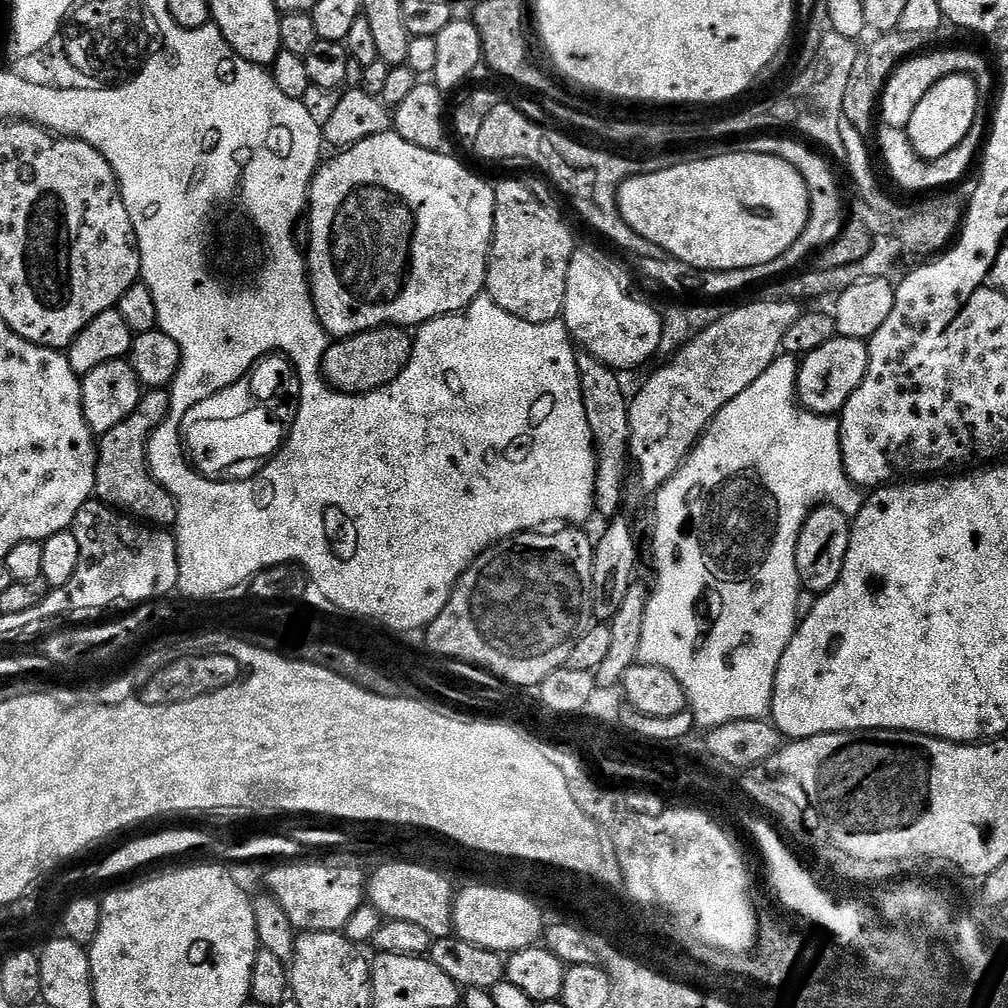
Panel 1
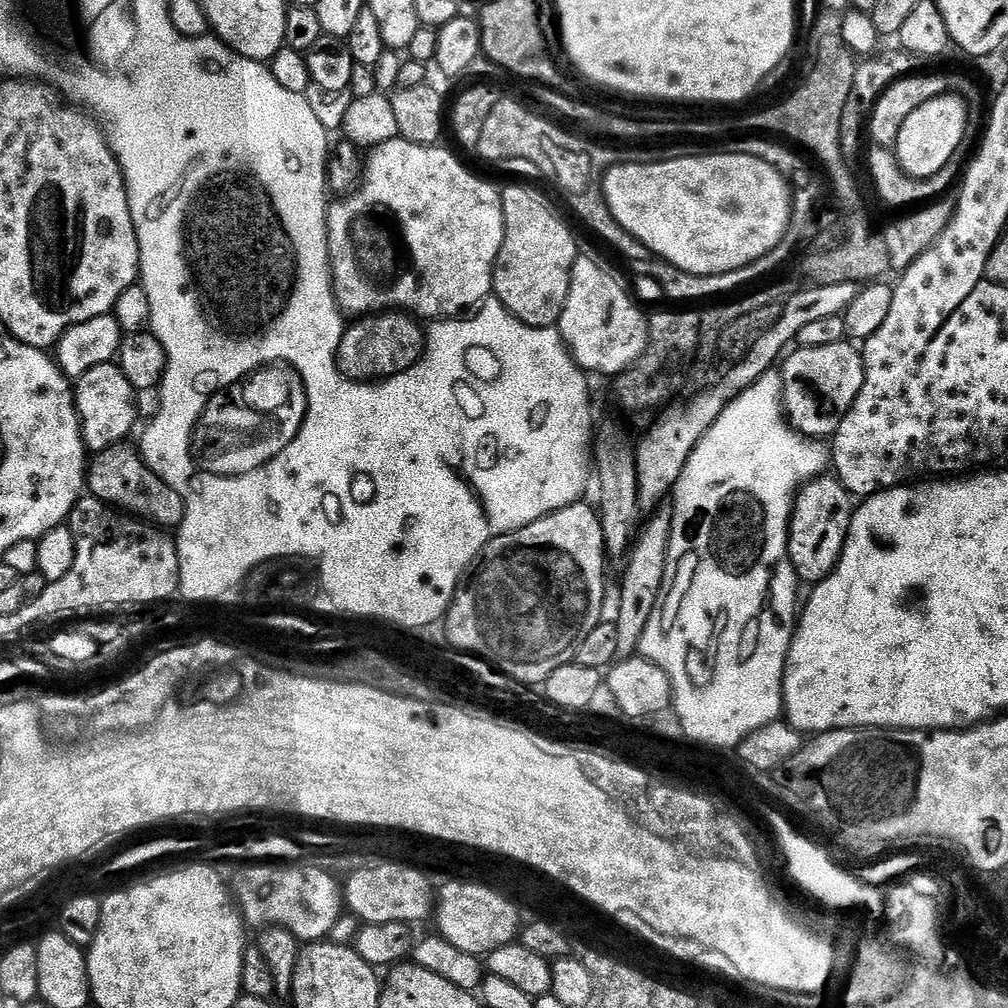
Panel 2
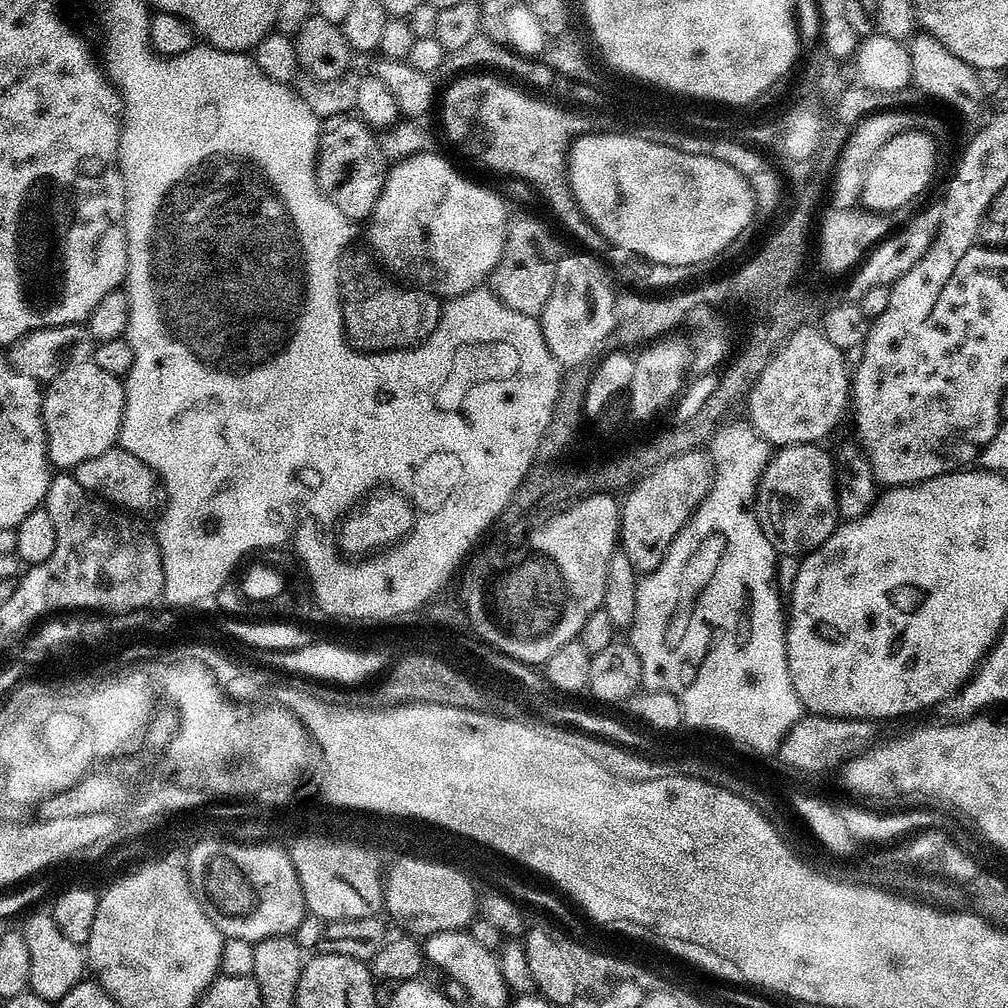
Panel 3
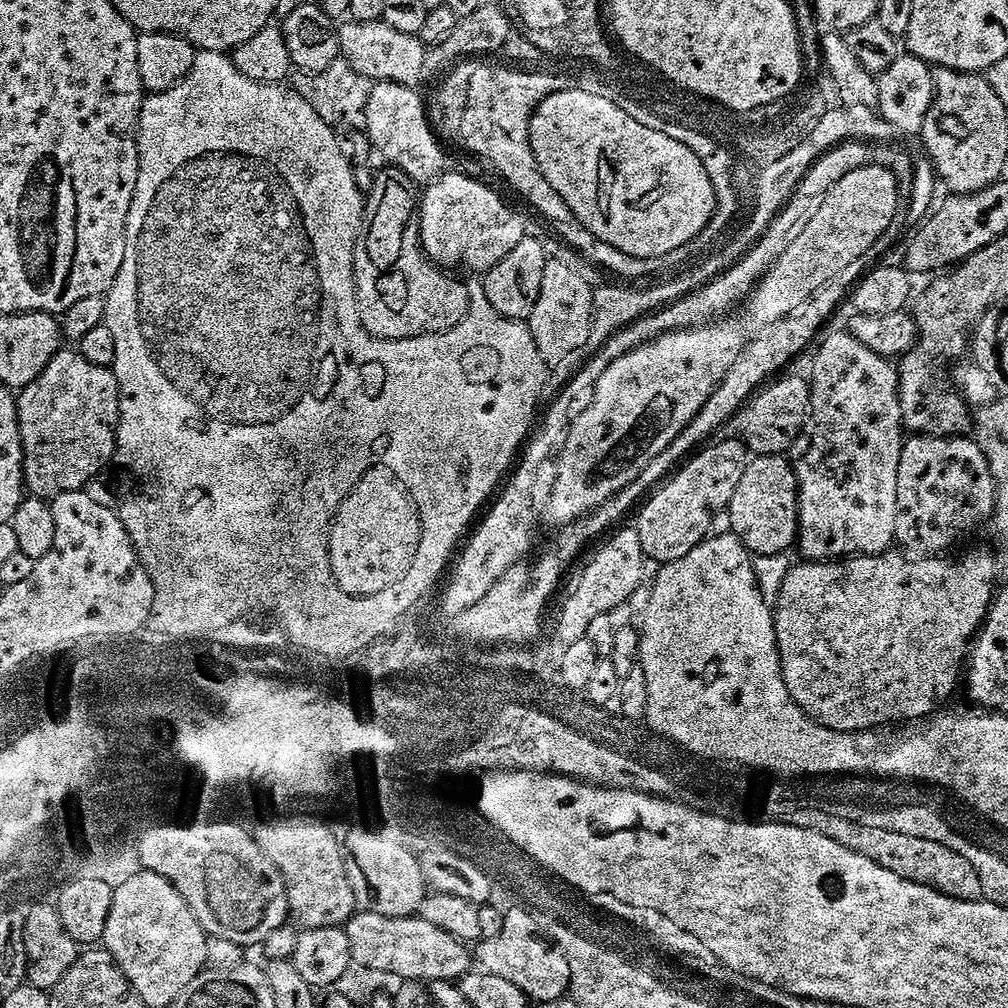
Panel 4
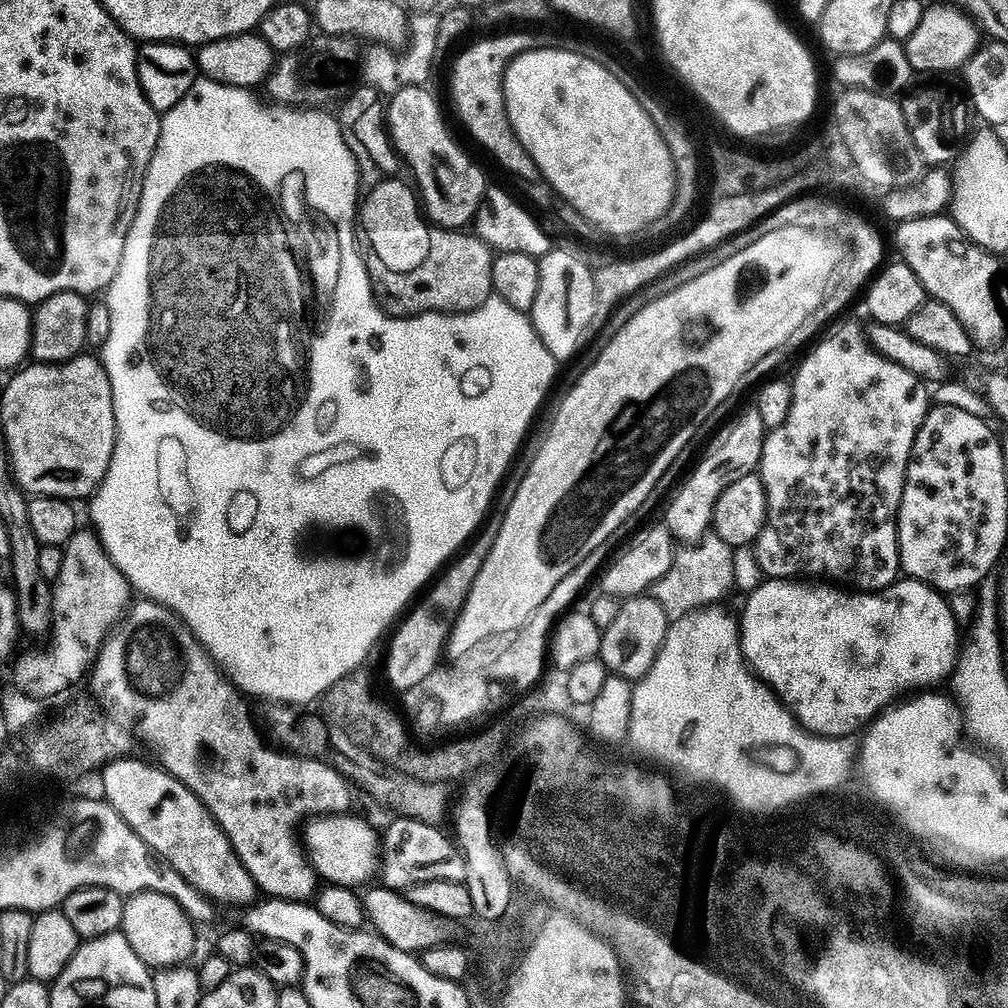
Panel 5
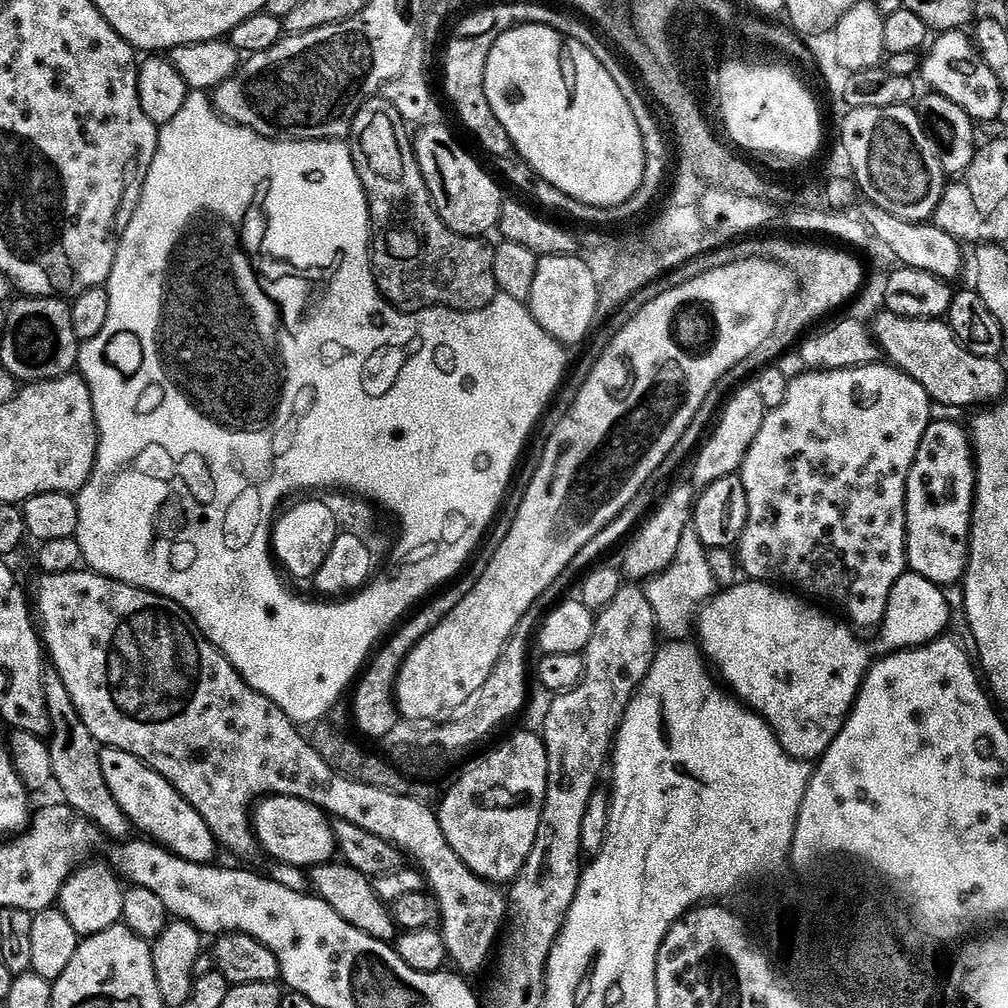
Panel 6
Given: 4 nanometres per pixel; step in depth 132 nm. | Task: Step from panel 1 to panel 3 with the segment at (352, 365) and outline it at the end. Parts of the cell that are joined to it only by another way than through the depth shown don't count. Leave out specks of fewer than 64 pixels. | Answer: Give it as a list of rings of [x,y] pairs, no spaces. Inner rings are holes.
[[[364,256],[347,257],[346,271],[342,276],[342,299],[344,330],[349,344],[365,354],[404,354],[412,350],[408,348],[416,348],[432,335],[437,335],[442,319],[441,301],[431,292],[405,286],[387,271],[376,268],[368,268]]]

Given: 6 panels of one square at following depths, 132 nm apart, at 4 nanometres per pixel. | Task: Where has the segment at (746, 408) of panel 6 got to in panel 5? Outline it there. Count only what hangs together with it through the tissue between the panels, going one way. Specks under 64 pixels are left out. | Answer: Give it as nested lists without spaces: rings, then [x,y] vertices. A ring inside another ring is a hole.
[[[748,410],[737,420],[730,421],[713,440],[710,440],[702,459],[691,469],[687,479],[679,485],[680,493],[678,488],[671,497],[673,500],[668,508],[666,527],[677,541],[684,540],[680,542],[690,545],[709,535],[713,527],[712,519],[718,506],[718,498],[722,498],[724,491],[734,486],[734,482],[753,475],[759,469],[765,439],[766,429],[762,418],[754,410]]]

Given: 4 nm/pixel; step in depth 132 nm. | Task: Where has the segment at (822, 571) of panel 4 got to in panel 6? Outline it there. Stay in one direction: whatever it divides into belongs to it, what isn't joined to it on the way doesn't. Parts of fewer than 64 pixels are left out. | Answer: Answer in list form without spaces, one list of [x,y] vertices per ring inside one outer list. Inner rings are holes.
[[[909,570],[894,586],[888,599],[888,615],[878,629],[876,644],[884,654],[905,652],[907,648],[921,648],[932,640],[939,640],[948,628],[948,619],[952,612],[948,609],[948,600],[944,597],[945,589],[939,584],[916,575]],[[745,579],[743,584],[717,591],[716,595],[700,609],[698,636],[700,632],[701,641],[699,640],[699,643],[702,645],[702,652],[706,657],[707,663],[715,669],[718,676],[718,671],[720,671],[721,677],[719,676],[719,679],[731,689],[741,704],[751,708],[752,711],[759,714],[770,725],[773,732],[776,733],[778,742],[786,750],[786,754],[790,754],[795,760],[816,762],[819,761],[825,750],[834,742],[834,738],[840,733],[844,723],[848,721],[848,715],[852,712],[853,706],[856,705],[856,695],[860,692],[860,687],[864,684],[868,670],[874,663],[874,655],[872,656],[871,650],[855,636],[857,633],[847,623],[844,623],[845,625],[839,624],[834,617],[827,616],[824,612],[819,612],[815,608],[815,606],[817,607],[815,603],[809,602],[807,599],[804,599],[805,601],[799,600],[799,598],[804,599],[799,595],[793,594],[791,591],[785,590],[783,587],[773,586],[771,583],[763,580]]]

